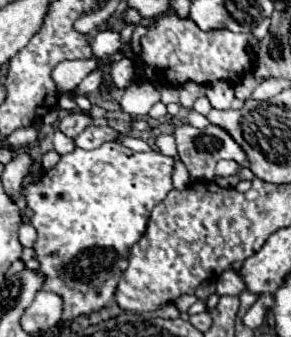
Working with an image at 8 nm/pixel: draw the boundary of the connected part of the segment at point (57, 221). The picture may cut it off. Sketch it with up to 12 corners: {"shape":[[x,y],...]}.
{"shape":[[76,148],[26,190],[64,320],[110,304],[174,160]]}

